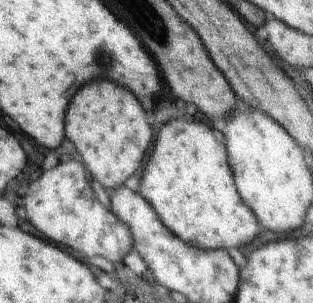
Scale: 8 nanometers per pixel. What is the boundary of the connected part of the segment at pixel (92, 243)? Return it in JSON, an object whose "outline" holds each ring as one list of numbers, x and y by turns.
{"outline":[[61,160,58,166,42,172,38,178,28,182,28,200,24,196,26,216,30,224,48,240,56,240,56,244,62,244,66,248,72,246,74,252,80,252,86,258,102,256,119,266,132,248,132,234,128,226,114,216,111,209,100,204,90,191,84,172,86,168,82,168,82,164,74,160]]}

